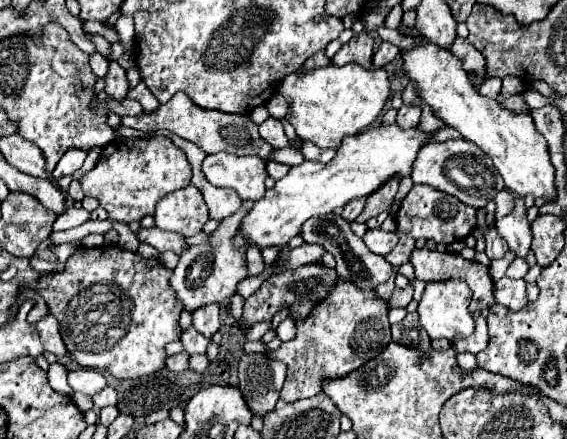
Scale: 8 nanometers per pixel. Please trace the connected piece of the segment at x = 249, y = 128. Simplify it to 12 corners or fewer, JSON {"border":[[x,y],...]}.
{"border":[[182,91],[156,111],[122,117],[166,129],[206,153],[268,161],[272,147],[244,113],[202,109]]}

